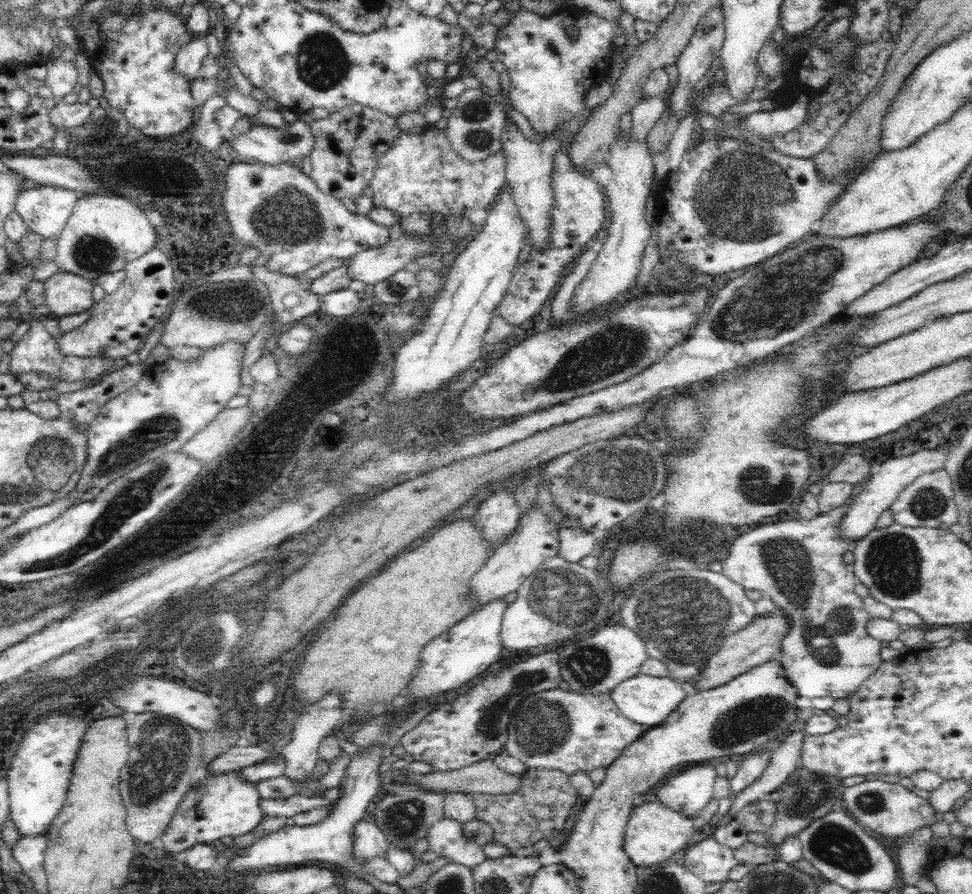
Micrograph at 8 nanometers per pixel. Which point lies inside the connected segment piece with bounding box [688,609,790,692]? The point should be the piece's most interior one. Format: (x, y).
(748, 648)

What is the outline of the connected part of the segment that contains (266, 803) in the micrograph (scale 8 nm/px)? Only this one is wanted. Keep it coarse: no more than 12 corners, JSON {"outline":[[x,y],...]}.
{"outline":[[295,794],[287,798],[260,798],[268,817],[294,817],[333,801]]}

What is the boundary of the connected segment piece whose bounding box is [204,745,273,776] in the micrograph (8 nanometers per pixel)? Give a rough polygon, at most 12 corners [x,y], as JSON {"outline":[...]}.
{"outline":[[234,746],[204,769],[210,774],[240,771],[273,756],[262,746]]}

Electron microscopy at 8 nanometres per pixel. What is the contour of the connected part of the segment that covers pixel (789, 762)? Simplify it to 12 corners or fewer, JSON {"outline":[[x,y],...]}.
{"outline":[[789,731],[730,813],[781,789],[798,773],[805,731]]}

